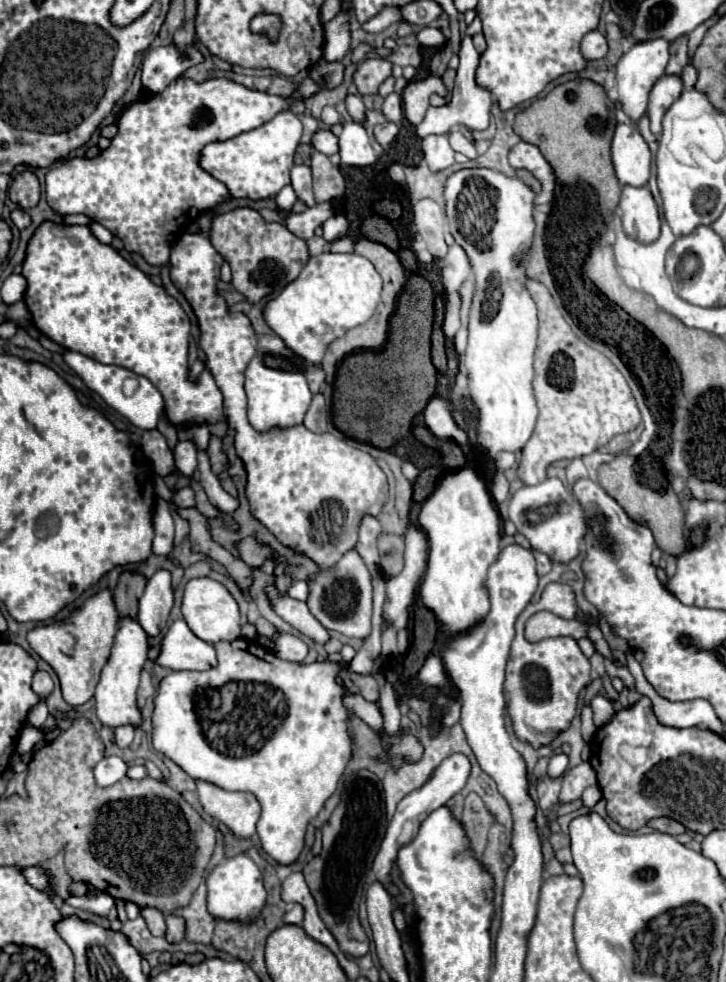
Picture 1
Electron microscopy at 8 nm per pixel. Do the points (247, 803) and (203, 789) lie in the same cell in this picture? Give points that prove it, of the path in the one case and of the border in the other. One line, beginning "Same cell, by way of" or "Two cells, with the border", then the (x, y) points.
Same cell, by way of (225, 797)

